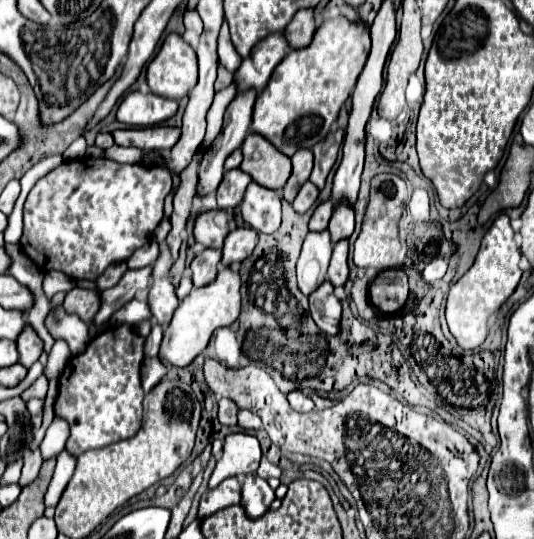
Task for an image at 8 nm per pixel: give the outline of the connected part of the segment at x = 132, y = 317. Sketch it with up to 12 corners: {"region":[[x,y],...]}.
{"region":[[130,300],[118,310],[118,326],[152,318],[146,300]]}

